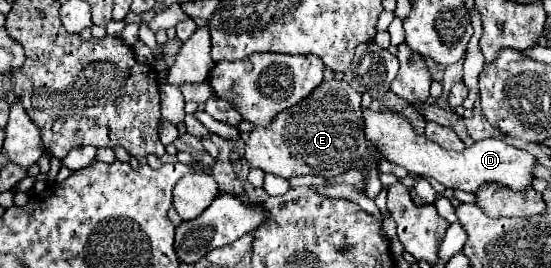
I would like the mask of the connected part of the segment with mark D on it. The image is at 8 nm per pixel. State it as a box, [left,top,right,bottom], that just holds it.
[364,110,534,192]

